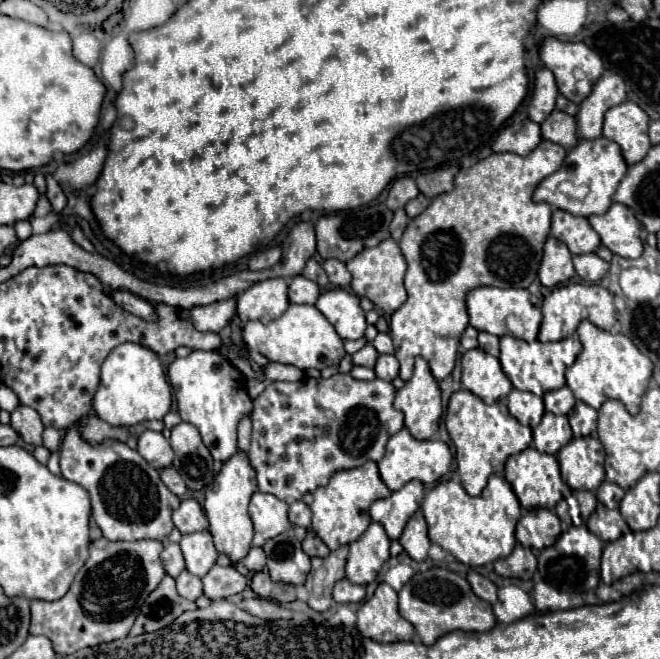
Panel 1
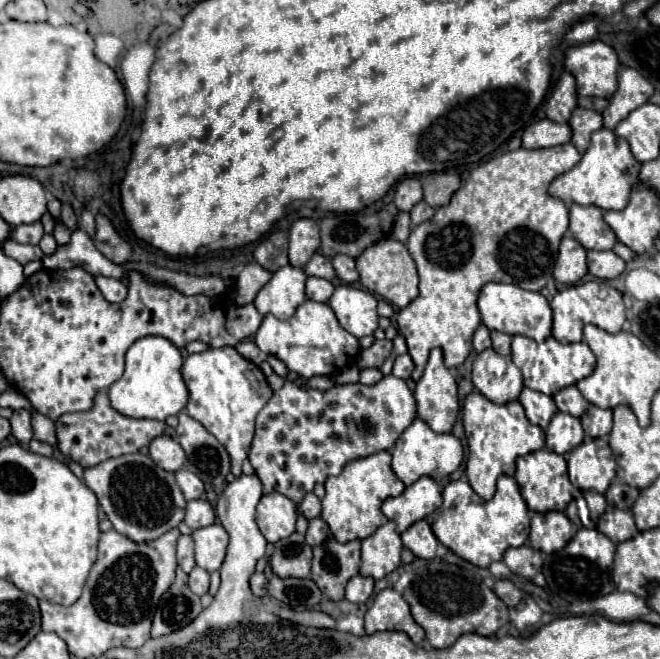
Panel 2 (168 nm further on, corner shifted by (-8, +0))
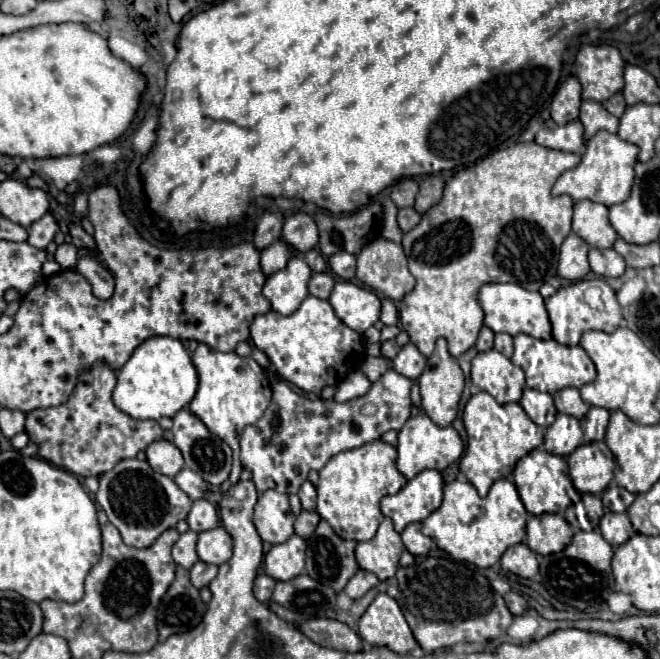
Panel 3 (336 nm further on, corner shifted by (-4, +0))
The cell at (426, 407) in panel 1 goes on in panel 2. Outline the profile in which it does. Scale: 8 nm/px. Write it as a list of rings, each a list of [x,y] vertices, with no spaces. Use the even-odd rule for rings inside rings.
[[[440,348],[430,352],[422,378],[416,384],[414,398],[418,404],[418,416],[432,426],[438,434],[450,432],[458,418],[458,386],[452,372],[444,366],[444,354]]]

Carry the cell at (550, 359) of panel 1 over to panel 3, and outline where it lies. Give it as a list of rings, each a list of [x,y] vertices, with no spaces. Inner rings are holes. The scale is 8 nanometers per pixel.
[[[528,334],[514,336],[514,356],[512,364],[522,368],[525,374],[526,386],[548,394],[554,394],[556,390],[562,390],[566,386],[580,388],[596,378],[596,368],[590,356],[580,346],[564,346],[556,340],[536,340]]]

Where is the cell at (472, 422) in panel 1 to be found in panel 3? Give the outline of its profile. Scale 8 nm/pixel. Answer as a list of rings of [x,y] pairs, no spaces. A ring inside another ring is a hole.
[[[488,392],[474,394],[464,408],[464,428],[468,434],[466,454],[460,460],[460,472],[466,476],[470,484],[478,490],[484,498],[490,486],[500,480],[508,478],[516,466],[516,462],[526,456],[530,450],[538,448],[544,442],[544,432],[536,426],[522,410],[520,404],[496,404],[496,400]]]

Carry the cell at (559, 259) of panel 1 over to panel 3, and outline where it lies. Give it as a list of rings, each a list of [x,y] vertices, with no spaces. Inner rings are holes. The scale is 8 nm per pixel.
[[[570,234],[560,250],[560,262],[558,262],[558,276],[566,280],[582,280],[590,266],[588,266],[588,250],[590,246],[578,238],[576,234]]]

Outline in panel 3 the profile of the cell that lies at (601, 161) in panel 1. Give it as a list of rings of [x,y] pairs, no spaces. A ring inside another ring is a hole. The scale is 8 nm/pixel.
[[[598,132],[588,140],[586,152],[582,154],[582,160],[576,168],[566,170],[554,184],[552,194],[562,196],[568,194],[574,202],[578,200],[592,200],[600,202],[604,206],[614,206],[620,204],[628,198],[632,180],[634,180],[634,166],[636,166],[636,156],[638,150],[630,142],[620,140],[616,134],[610,132]]]

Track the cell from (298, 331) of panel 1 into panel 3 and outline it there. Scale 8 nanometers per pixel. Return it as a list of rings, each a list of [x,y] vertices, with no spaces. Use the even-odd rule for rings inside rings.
[[[308,296],[290,316],[272,310],[256,316],[250,326],[250,336],[254,346],[270,358],[278,376],[304,392],[320,392],[324,386],[342,382],[366,356],[362,336],[336,318],[328,300],[314,296]]]

